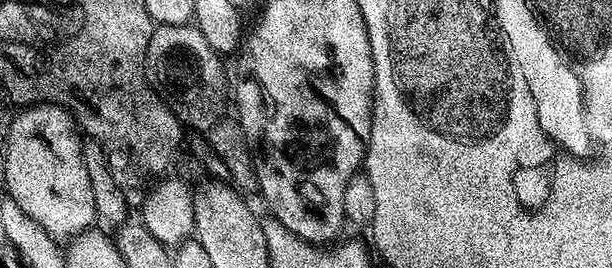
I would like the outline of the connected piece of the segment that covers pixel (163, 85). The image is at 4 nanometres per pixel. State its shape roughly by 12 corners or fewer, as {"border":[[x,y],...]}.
{"border":[[195,25],[154,26],[145,78],[186,128],[226,114],[225,67]]}

